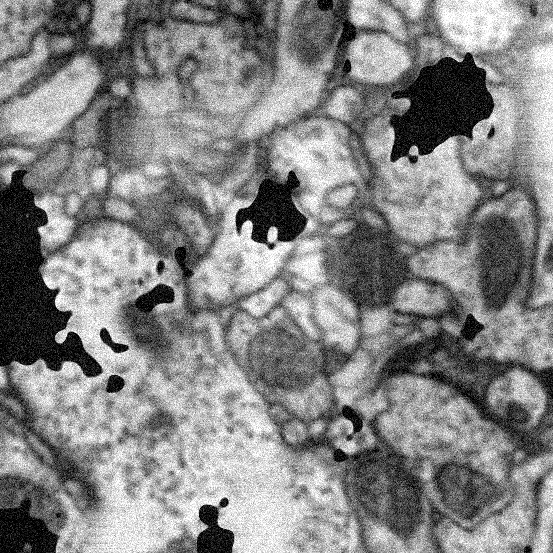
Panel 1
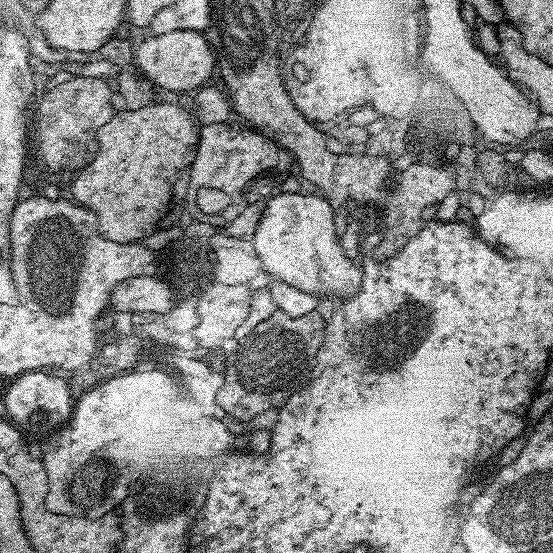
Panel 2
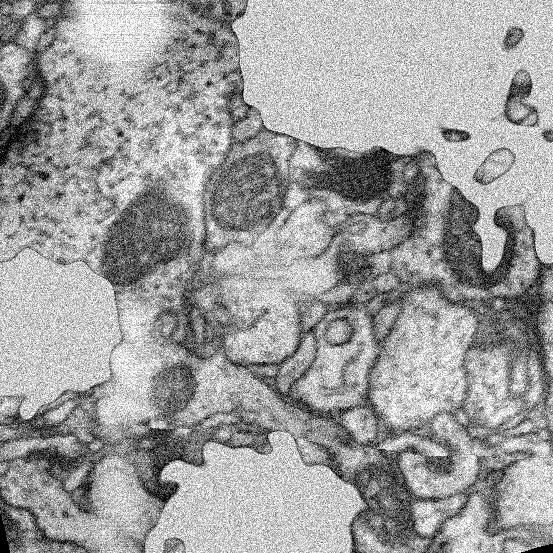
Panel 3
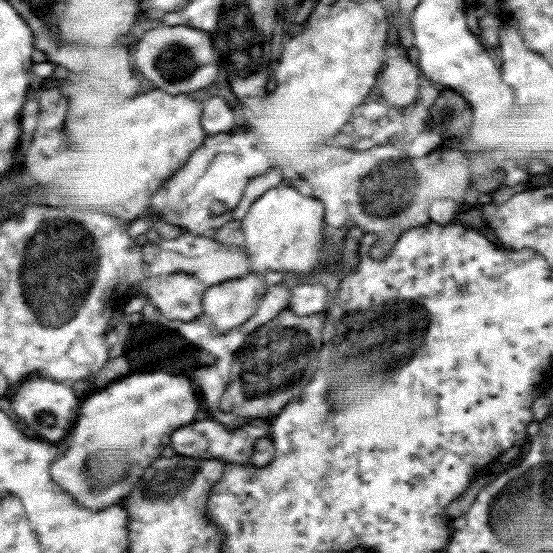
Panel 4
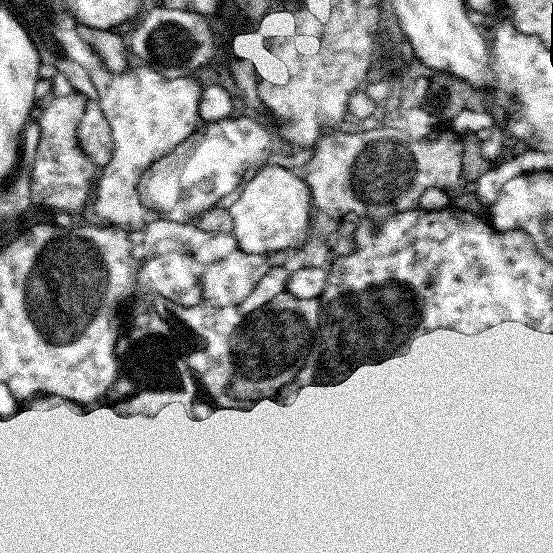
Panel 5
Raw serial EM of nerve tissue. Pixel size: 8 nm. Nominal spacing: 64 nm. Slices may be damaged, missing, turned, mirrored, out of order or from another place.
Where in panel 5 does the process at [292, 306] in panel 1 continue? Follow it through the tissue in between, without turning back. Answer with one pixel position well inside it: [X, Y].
[276, 279]

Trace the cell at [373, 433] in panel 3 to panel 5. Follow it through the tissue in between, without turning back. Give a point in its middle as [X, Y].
[216, 104]

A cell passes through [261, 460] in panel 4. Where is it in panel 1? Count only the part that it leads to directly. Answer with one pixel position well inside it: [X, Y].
[295, 434]

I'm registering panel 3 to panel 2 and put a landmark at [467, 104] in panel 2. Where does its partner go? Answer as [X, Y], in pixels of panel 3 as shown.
[144, 487]

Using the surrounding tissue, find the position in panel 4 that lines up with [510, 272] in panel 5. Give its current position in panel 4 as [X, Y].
[516, 288]

